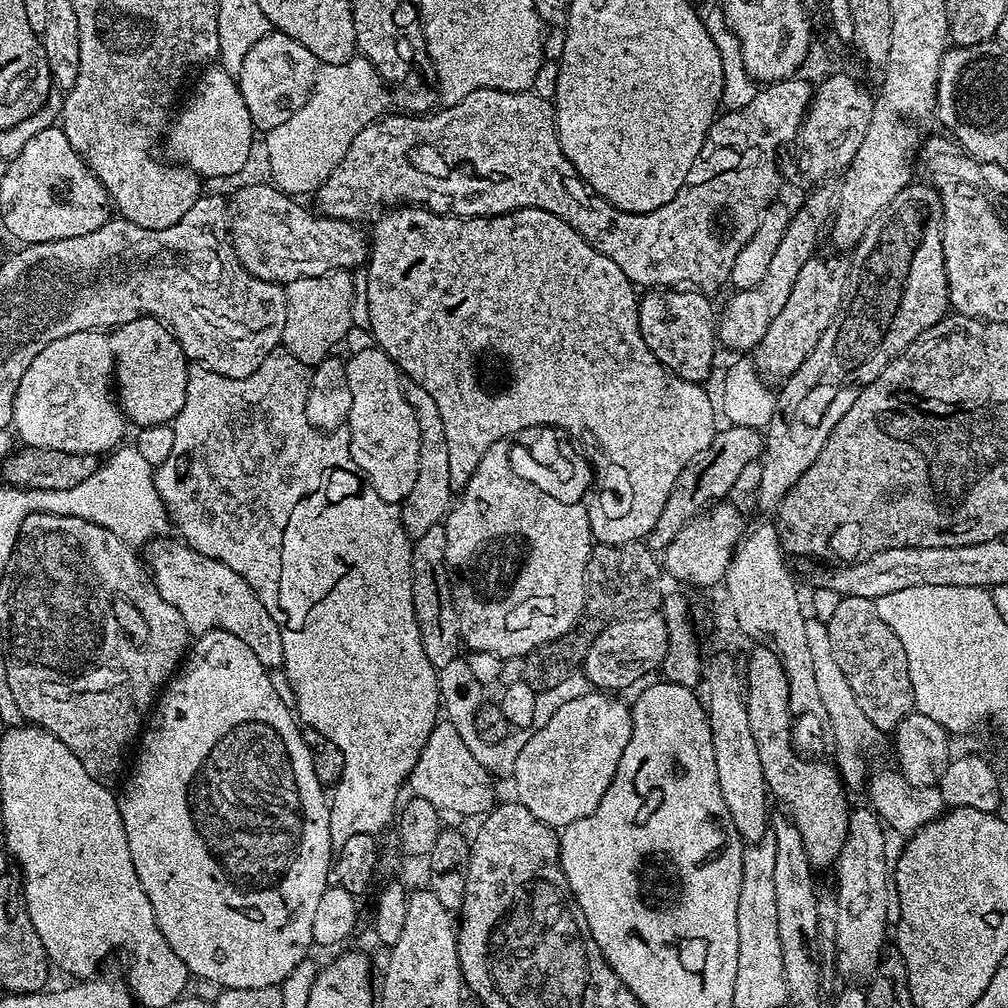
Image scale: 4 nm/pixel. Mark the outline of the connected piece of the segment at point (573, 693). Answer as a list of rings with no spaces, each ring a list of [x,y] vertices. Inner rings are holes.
[[[459,656],[451,661],[449,665],[437,671],[439,682],[439,694],[441,709],[445,719],[454,726],[462,742],[466,744],[470,754],[473,756],[476,765],[485,770],[489,775],[511,777],[514,770],[514,763],[518,760],[518,754],[522,752],[525,744],[549,722],[550,718],[558,712],[567,702],[574,702],[574,698],[584,697],[592,690],[591,684],[582,670],[577,670],[570,674],[563,682],[558,682],[558,686],[552,686],[546,691],[537,693],[534,704],[533,721],[524,729],[517,729],[509,732],[506,738],[500,742],[486,743],[478,738],[478,732],[474,728],[474,715],[477,714],[484,703],[486,692],[484,685],[478,682],[478,678],[471,673],[470,664],[465,657]]]

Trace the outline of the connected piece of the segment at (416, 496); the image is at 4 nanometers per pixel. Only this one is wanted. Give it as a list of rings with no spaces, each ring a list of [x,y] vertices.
[[[411,382],[404,384],[404,397],[410,402],[414,418],[420,431],[420,469],[414,482],[414,490],[399,505],[400,517],[409,537],[426,534],[430,526],[441,523],[450,511],[454,500],[454,491],[450,486],[449,453],[446,451],[446,430],[442,427],[442,414],[438,414],[438,405],[434,398],[422,390],[422,386]]]

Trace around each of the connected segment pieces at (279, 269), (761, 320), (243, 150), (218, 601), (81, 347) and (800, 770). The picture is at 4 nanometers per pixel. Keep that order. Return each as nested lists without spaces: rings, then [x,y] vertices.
[[[265,182],[265,184],[248,184],[245,188],[240,188],[236,192],[236,197],[230,200],[230,243],[232,250],[237,256],[237,262],[241,268],[247,271],[255,279],[262,279],[266,283],[277,284],[286,286],[290,282],[294,282],[298,278],[314,278],[315,276],[324,276],[327,272],[342,272],[345,270],[353,270],[365,263],[368,259],[370,251],[370,240],[367,235],[364,236],[359,232],[357,225],[350,220],[332,220],[329,216],[321,216],[319,214],[313,215],[311,211],[307,212],[306,209],[300,205],[299,199],[293,198],[280,191],[279,188],[273,186],[271,183]]]
[[[820,190],[813,191],[816,193],[810,195],[798,210],[793,211],[786,233],[783,234],[778,249],[774,252],[774,257],[762,282],[754,288],[733,293],[733,297],[727,302],[723,312],[720,312],[717,339],[722,346],[726,345],[734,350],[753,351],[766,334],[770,322],[784,307],[800,268],[811,256],[815,255],[820,234],[823,228],[825,231],[828,221],[831,219],[831,201],[823,200],[823,194],[818,191]]]
[[[219,66],[207,68],[195,77],[194,87],[187,97],[189,100],[181,112],[179,109],[175,113],[167,129],[167,159],[188,168],[201,178],[209,176],[216,180],[219,176],[234,176],[245,168],[256,132],[240,94],[237,77]]]
[[[176,538],[153,540],[146,551],[146,567],[152,583],[158,594],[182,614],[189,633],[203,634],[216,628],[229,632],[234,638],[242,638],[242,642],[254,650],[264,668],[275,670],[283,665],[282,636],[278,634],[274,618],[266,614],[266,606],[262,606],[254,590],[241,576],[234,574],[230,566],[222,566],[222,562],[203,556]]]
[[[103,331],[66,334],[66,338],[50,342],[50,346],[26,366],[26,374],[22,374],[22,382],[18,382],[12,411],[15,435],[19,439],[21,436],[30,448],[96,457],[102,452],[111,453],[124,440],[126,425],[126,417],[114,395],[115,371],[112,342]]]
[[[756,646],[752,657],[748,660],[748,672],[746,668],[746,699],[748,701],[748,717],[750,718],[750,731],[754,733],[754,746],[758,746],[758,758],[762,758],[762,774],[764,782],[768,785],[769,793],[776,796],[782,803],[788,804],[786,809],[792,824],[801,835],[802,845],[805,846],[808,860],[813,869],[831,869],[836,863],[836,857],[840,855],[842,846],[846,842],[848,833],[848,804],[849,793],[846,785],[840,779],[840,773],[820,758],[805,758],[797,753],[792,745],[792,718],[788,715],[788,683],[786,674],[782,670],[782,662],[779,656],[768,646]]]

